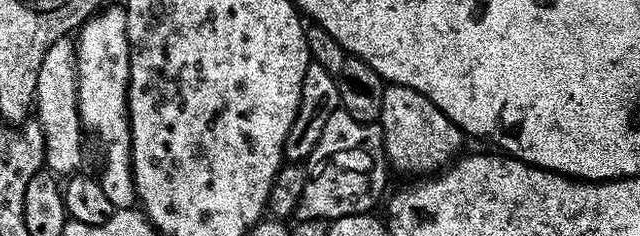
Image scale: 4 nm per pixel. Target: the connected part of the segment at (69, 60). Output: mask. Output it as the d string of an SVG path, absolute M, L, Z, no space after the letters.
M69 35L52 42L52 46L48 46L48 54L44 54L44 62L40 62L33 111L39 126L44 130L45 167L59 178L73 176L83 167L84 129L78 109L78 53L75 41Z

